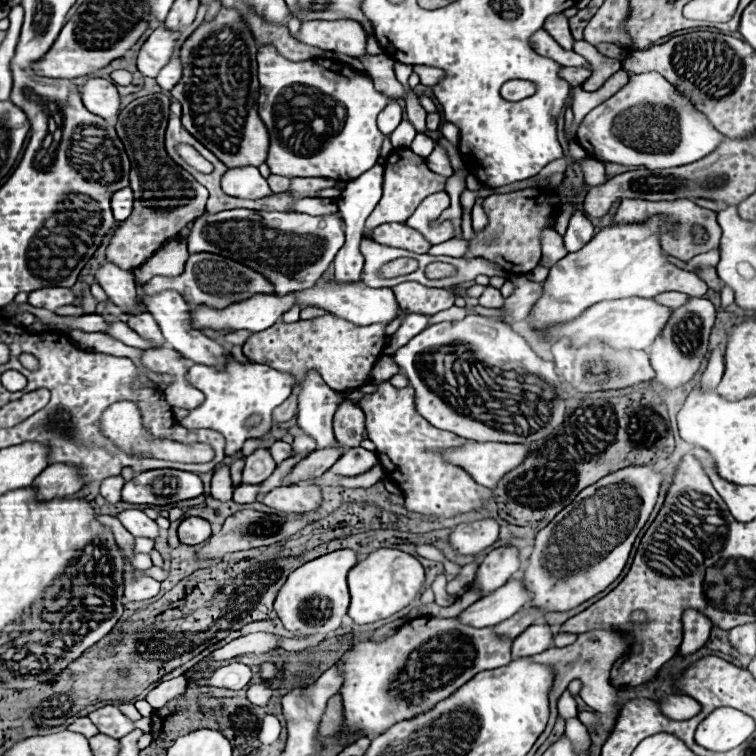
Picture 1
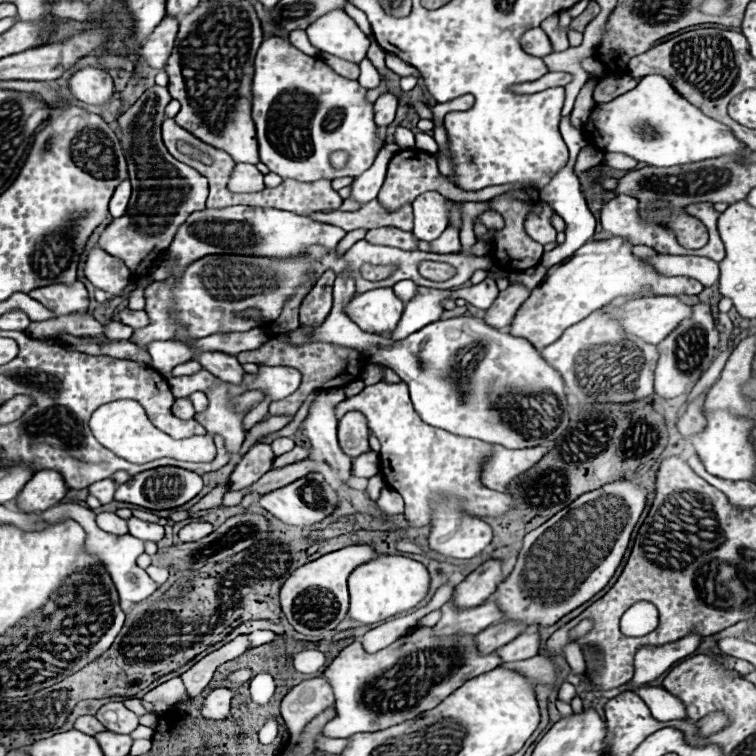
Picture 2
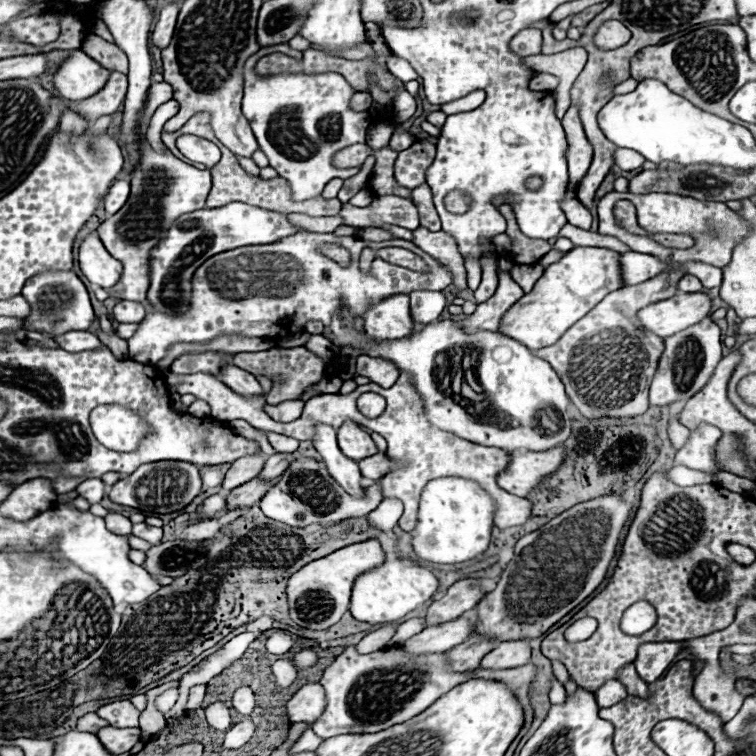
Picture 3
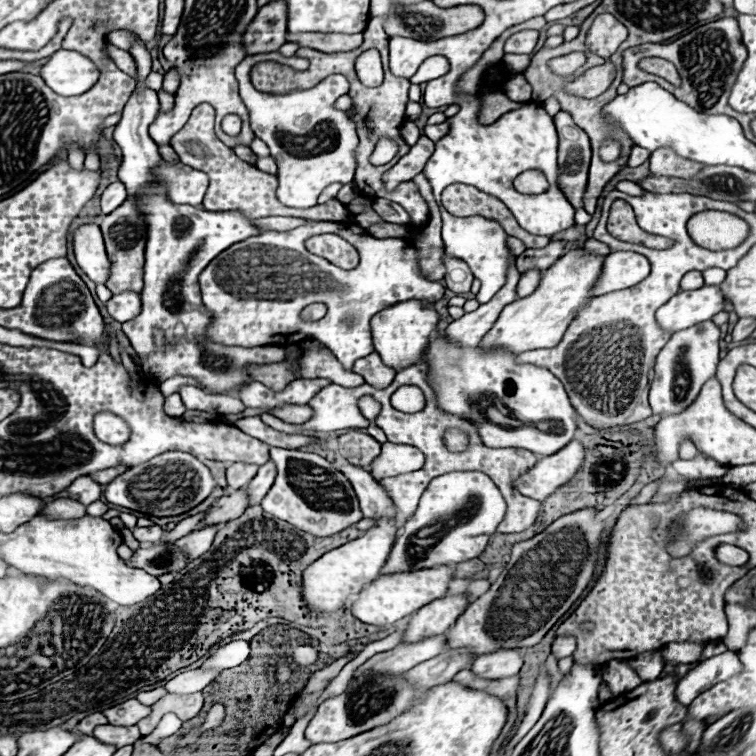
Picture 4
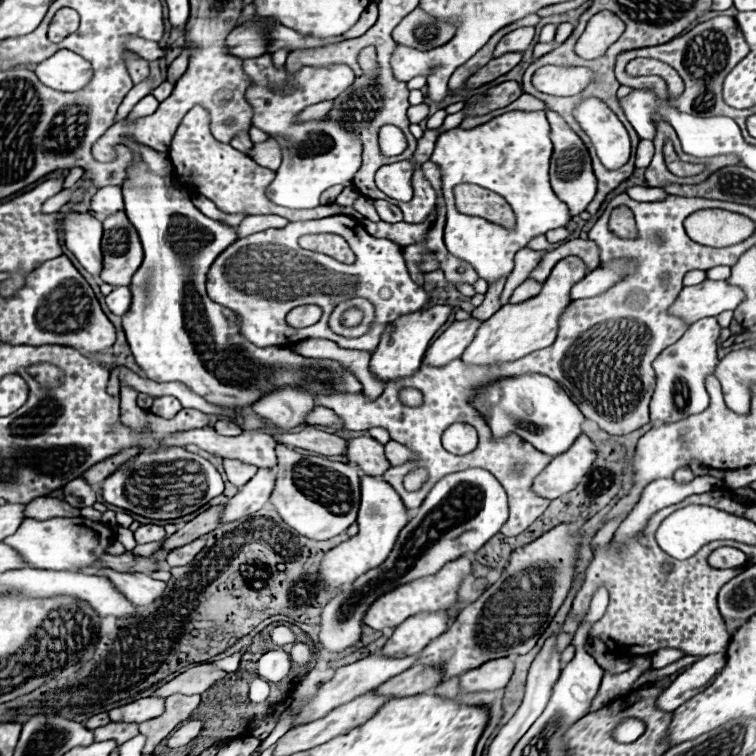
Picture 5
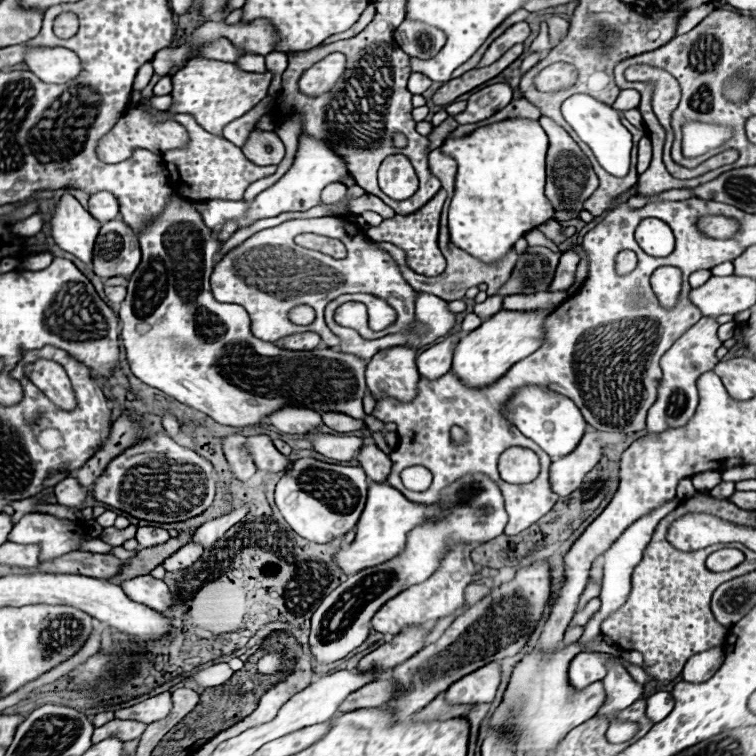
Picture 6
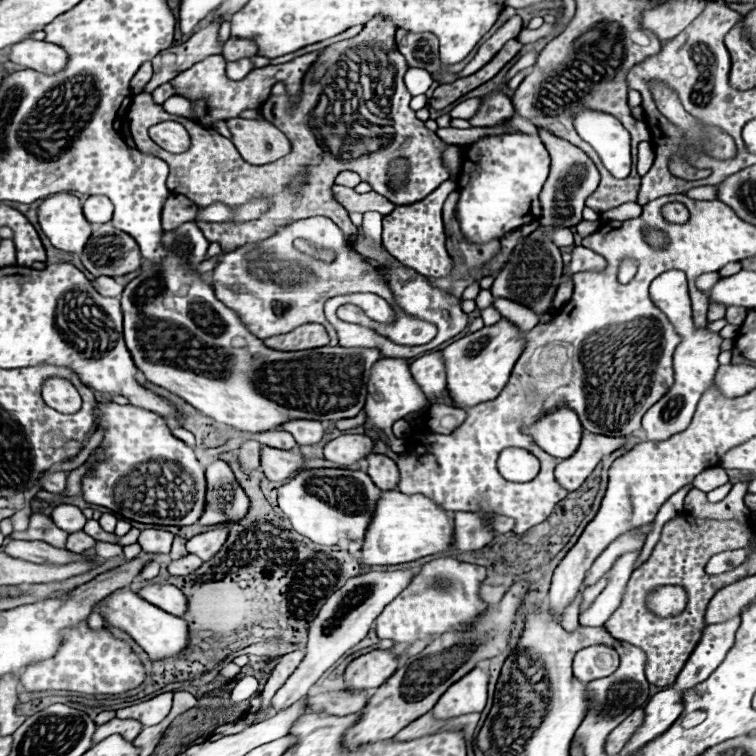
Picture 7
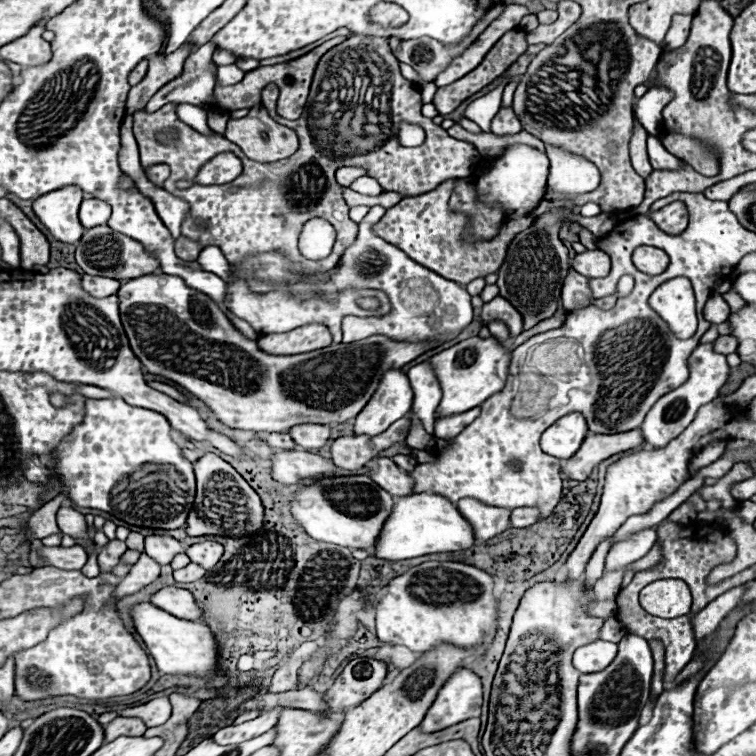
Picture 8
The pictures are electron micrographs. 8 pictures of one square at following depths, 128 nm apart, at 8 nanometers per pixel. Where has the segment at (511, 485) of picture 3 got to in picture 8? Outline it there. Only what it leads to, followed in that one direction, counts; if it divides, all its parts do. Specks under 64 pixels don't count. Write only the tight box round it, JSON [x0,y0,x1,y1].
[562,430,642,480]

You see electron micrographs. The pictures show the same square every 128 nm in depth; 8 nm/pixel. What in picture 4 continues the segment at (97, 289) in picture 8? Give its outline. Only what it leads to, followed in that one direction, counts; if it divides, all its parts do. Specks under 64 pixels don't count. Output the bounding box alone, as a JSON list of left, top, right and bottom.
[106,292,142,322]

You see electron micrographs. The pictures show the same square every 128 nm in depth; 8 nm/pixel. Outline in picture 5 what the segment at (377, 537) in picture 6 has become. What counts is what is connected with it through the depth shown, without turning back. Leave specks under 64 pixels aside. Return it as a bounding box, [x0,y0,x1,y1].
[318,474,408,590]

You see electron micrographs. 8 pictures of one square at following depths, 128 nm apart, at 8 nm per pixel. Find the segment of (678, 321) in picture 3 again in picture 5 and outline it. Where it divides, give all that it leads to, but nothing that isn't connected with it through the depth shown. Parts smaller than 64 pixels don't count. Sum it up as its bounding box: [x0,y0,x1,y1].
[668,280,744,324]

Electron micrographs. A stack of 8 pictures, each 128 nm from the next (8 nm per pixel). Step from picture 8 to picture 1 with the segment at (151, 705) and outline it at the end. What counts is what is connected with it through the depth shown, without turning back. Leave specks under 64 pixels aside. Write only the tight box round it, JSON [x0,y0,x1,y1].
[88,706,134,738]

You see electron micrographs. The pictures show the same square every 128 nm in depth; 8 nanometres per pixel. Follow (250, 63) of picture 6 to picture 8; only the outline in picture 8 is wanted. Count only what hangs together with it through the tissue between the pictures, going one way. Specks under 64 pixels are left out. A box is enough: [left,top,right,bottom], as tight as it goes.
[218,64,244,86]

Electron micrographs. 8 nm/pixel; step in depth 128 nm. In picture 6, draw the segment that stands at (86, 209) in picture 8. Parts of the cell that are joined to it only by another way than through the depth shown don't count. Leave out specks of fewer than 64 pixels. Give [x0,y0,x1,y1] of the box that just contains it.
[88,192,120,222]

